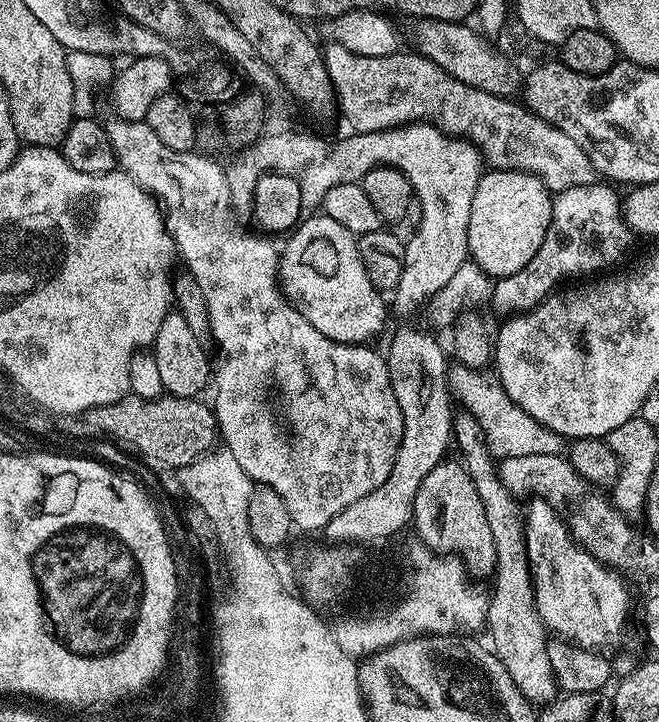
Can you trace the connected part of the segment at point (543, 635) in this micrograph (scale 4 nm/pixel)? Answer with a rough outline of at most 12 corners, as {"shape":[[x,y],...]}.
{"shape":[[477,419],[453,441],[495,542],[491,647],[533,702],[557,699],[525,513]]}

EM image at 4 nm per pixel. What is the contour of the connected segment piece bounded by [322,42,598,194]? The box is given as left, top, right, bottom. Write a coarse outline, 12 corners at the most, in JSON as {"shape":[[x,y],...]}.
{"shape":[[415,50],[322,52],[353,133],[431,122],[553,194],[597,179],[558,126]]}

